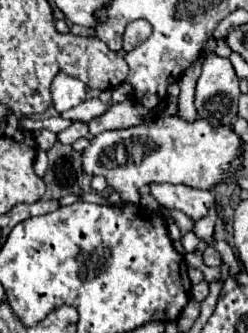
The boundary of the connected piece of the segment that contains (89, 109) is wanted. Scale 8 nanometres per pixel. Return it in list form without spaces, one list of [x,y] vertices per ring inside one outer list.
[[[89,98],[83,104],[79,104],[79,106],[71,108],[71,110],[67,110],[67,112],[63,112],[61,116],[67,118],[67,120],[83,120],[83,122],[89,122],[93,118],[99,118],[107,108],[109,108],[109,104],[101,102],[101,98]]]

